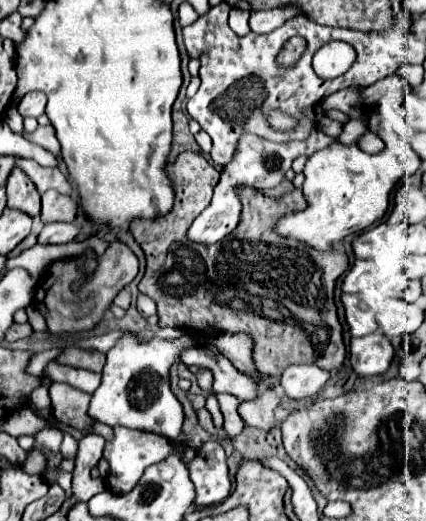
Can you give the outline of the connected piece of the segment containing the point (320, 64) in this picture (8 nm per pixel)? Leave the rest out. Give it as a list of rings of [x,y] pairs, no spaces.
[[[327,43],[313,57],[313,69],[319,77],[333,79],[343,75],[355,61],[355,49],[349,43]]]

